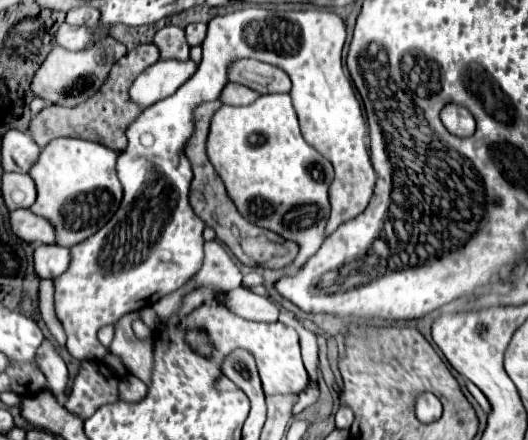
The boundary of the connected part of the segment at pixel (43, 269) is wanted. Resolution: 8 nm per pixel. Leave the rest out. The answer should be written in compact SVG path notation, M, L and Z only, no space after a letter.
M39 245L35 249L35 271L41 279L55 279L69 269L71 253L59 245Z

